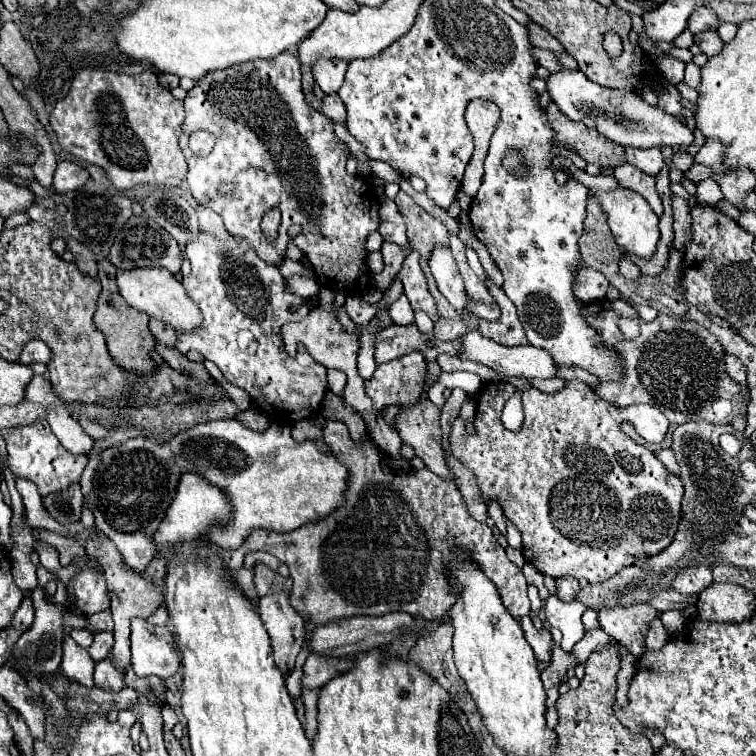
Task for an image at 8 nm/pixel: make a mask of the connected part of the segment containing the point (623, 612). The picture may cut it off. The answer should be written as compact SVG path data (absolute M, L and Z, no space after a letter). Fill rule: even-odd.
M647 604L637 606L617 606L599 610L599 626L621 646L625 646L635 658L645 650L645 634L653 618L661 612Z

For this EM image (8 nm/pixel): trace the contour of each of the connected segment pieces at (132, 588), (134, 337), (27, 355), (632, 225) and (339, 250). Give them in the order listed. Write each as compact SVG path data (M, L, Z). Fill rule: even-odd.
M99 530L95 532L97 534L97 540L89 540L85 544L87 550L95 550L95 556L99 560L99 564L103 566L103 572L105 572L105 580L107 580L107 588L109 588L109 596L111 596L111 612L113 612L113 622L115 622L115 646L113 646L113 662L117 666L117 670L125 670L125 666L129 664L129 620L133 616L139 616L139 618L147 618L151 616L161 604L163 604L163 590L161 586L155 586L147 580L143 580L139 574L131 572L129 568L123 566L123 558L121 554L115 550L113 542L109 542L105 538L105 534L101 534Z
M107 260L107 274L103 276L103 292L101 292L99 300L97 300L97 312L93 316L93 322L105 334L107 348L113 354L113 360L119 366L123 366L125 370L137 372L137 374L147 374L147 372L151 372L155 368L155 364L149 358L149 352L153 350L153 342L155 342L153 334L147 328L149 316L145 312L139 312L139 310L131 308L119 296L117 286L115 286L115 270L117 268Z
M31 340L31 342L25 344L25 348L23 348L23 352L21 352L21 356L19 356L19 364L25 364L25 366L29 366L29 364L33 364L33 362L43 362L43 364L47 364L47 362L49 362L49 354L51 354L51 350L47 348L45 342L41 342L41 340Z
M615 188L615 190L595 190L593 196L597 196L599 200L599 206L603 208L605 216L607 216L607 224L615 236L615 242L625 248L627 252L633 252L641 258L651 258L653 252L655 252L655 246L657 246L657 240L659 240L659 218L655 216L655 212L651 210L649 202L633 192L633 190L625 190L625 188Z
M283 52L271 60L253 60L213 74L205 74L183 100L187 118L183 122L183 136L179 146L187 158L187 184L195 200L215 210L229 234L245 238L263 262L279 266L285 258L285 230L301 230L293 242L299 246L315 268L319 284L343 292L345 296L361 296L371 286L371 272L367 270L363 254L363 242L371 232L379 228L379 198L371 184L363 178L349 176L345 170L347 154L343 142L333 134L333 122L311 110L301 90L301 62L295 54ZM195 130L209 130L217 136L213 152L205 158L195 156L189 150L189 134ZM231 186L229 192L225 188ZM277 208L281 212L281 224L277 240L269 242L261 230L261 218L267 210Z

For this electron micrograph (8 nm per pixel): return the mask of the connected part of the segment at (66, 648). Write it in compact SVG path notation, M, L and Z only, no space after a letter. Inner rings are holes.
M65 634L65 638L63 638L63 662L61 662L63 674L73 678L75 682L83 684L85 688L89 688L91 680L93 680L93 668L95 668L95 662L91 660L89 652L85 648L77 646L77 642L73 642L73 638L69 634Z

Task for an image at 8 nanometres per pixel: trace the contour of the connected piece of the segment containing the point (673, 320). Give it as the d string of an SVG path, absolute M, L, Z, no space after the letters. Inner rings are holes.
M597 300L583 306L583 318L597 330L603 346L617 350L623 360L621 380L599 380L599 386L593 392L613 406L627 408L637 402L647 402L657 406L669 420L667 438L659 444L645 442L635 434L637 444L647 446L651 452L663 450L671 444L671 432L689 422L705 420L711 424L731 424L733 418L745 416L749 402L749 388L733 382L725 374L725 350L715 334L681 316L659 314L653 322L643 322L625 300ZM621 318L637 318L641 334L637 338L625 338L619 330Z

